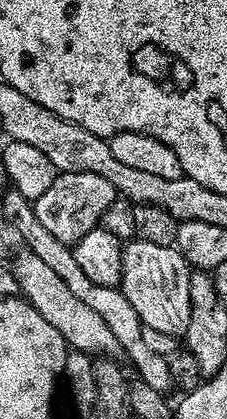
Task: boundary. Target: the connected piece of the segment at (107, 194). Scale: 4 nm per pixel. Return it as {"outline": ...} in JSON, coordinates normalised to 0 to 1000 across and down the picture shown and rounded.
{"outline":[[[269,411],[242,432],[181,463],[181,473],[150,477],[154,508],[181,539],[233,558],[269,580],[326,587],[326,582],[392,558],[392,549],[441,542],[463,501],[515,475],[498,434],[441,425],[432,415],[374,415],[370,411]]]}

